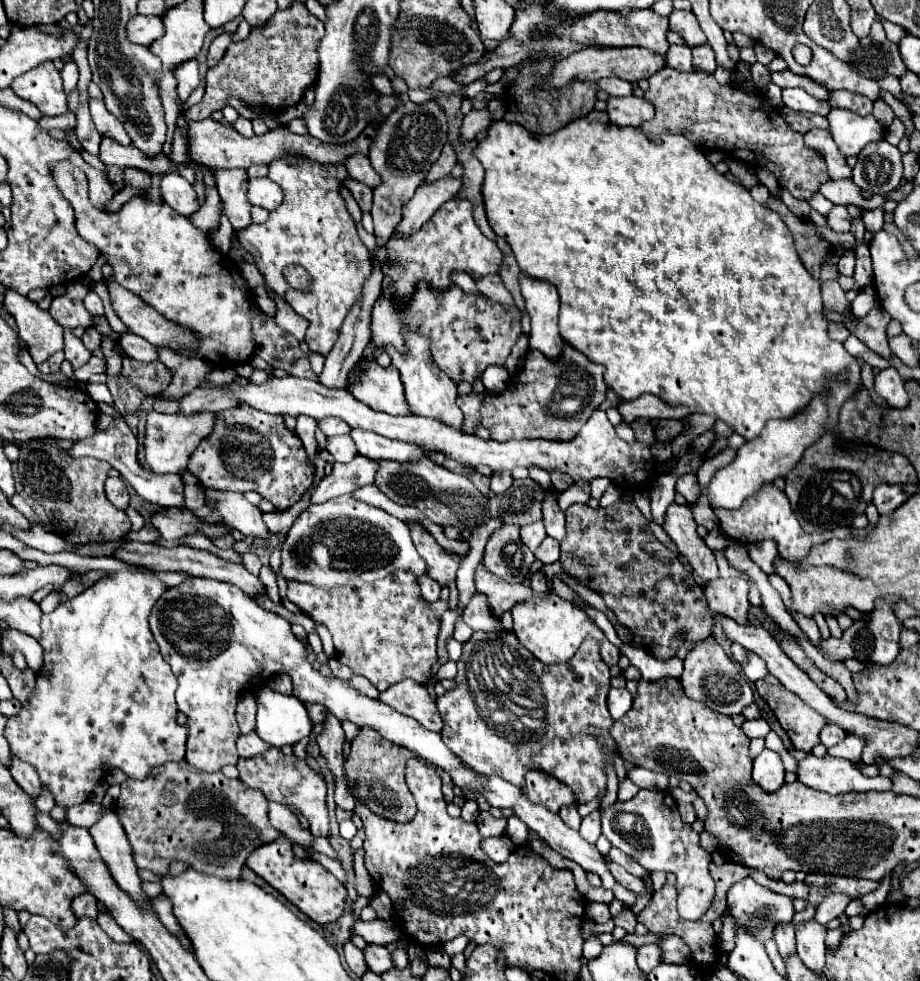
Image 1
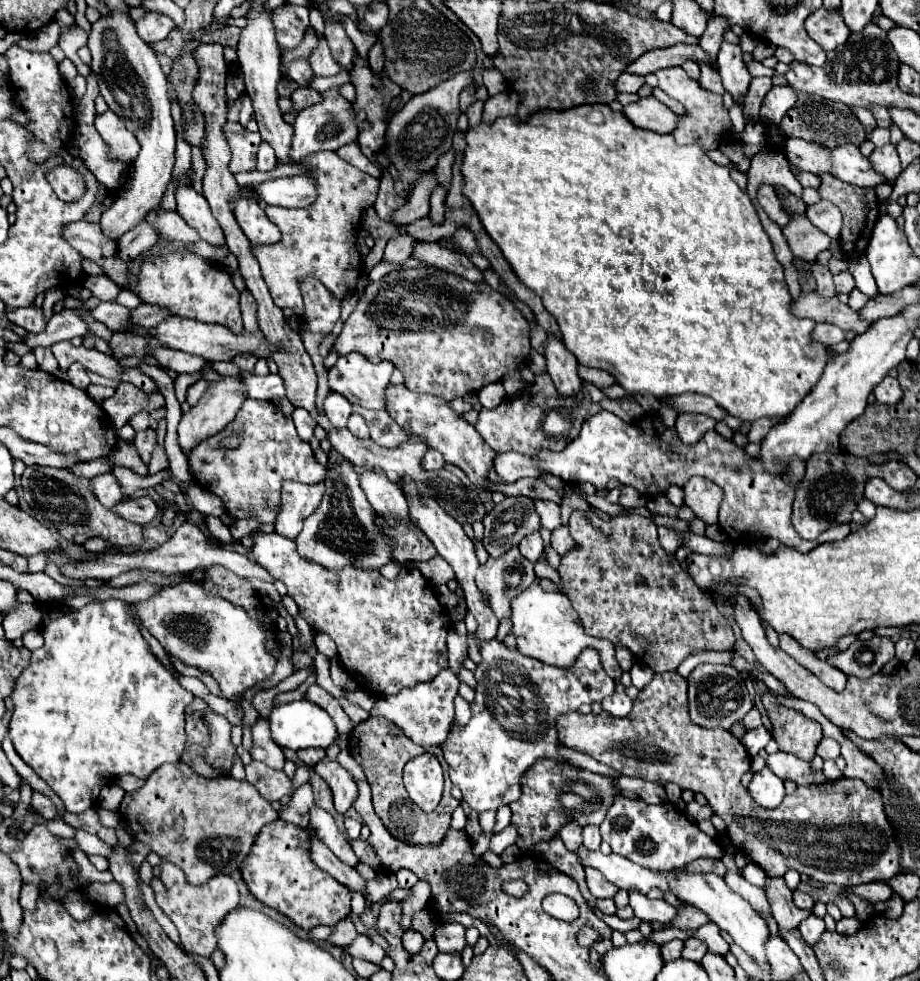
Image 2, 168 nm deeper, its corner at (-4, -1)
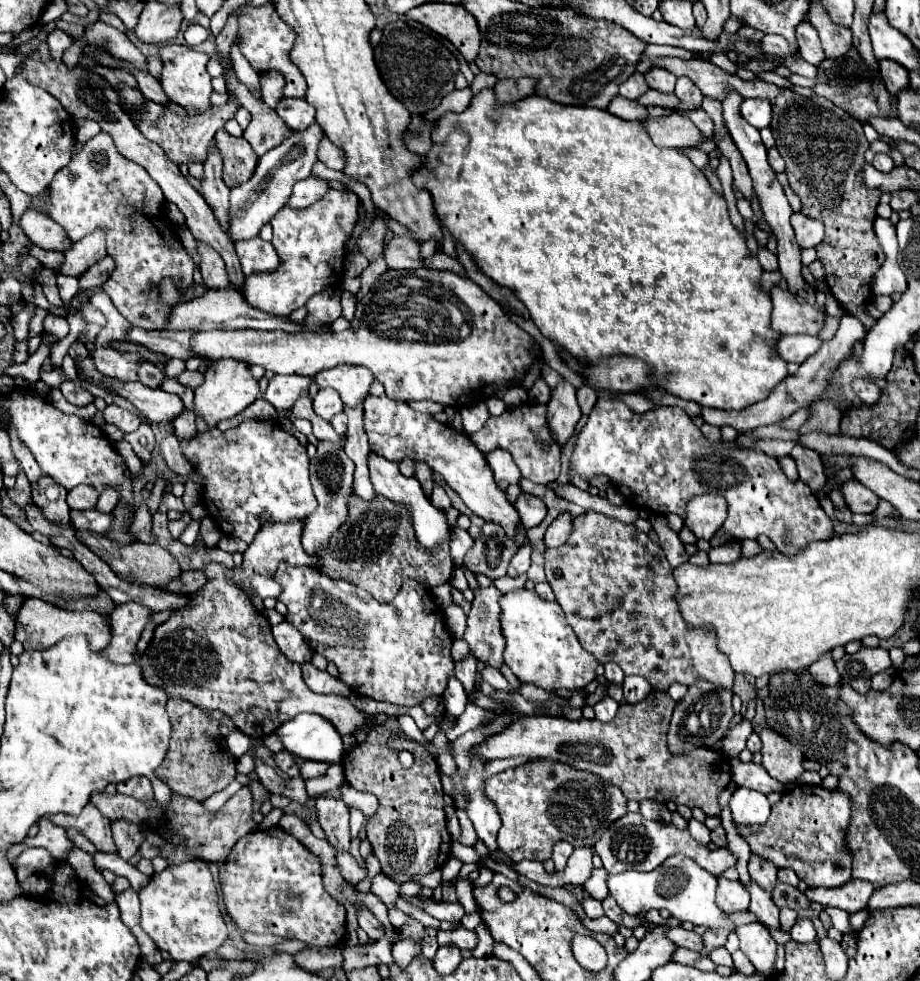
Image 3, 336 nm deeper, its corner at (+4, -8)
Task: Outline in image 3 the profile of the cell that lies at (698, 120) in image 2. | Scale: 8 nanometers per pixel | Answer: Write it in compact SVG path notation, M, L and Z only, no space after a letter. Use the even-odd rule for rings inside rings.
M650 69L650 73L644 73L648 85L652 89L658 89L662 93L674 93L674 75L666 69Z

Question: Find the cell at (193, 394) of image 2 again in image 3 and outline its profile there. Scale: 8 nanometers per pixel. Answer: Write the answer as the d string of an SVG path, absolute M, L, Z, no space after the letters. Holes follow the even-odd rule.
M186 409L180 417L176 417L176 419L172 421L174 433L176 433L176 437L178 437L180 441L184 441L186 437L196 437L196 435L198 435L198 429L196 429L196 425L194 425L194 419L196 419L196 415Z

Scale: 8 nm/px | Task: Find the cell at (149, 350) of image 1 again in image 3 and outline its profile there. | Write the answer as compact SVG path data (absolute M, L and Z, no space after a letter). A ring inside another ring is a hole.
M184 371L180 377L176 377L178 383L182 383L184 387L190 387L190 389L196 389L200 383L202 383L202 373L200 371Z

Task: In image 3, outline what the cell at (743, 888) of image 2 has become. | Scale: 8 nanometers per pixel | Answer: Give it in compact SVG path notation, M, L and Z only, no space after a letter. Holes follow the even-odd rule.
M720 877L716 901L718 901L718 907L722 907L726 913L746 911L748 903L750 903L750 895L740 881L728 881L728 879Z

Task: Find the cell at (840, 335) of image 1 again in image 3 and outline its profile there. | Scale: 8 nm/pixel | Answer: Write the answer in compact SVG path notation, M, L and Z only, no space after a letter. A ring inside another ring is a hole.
M784 335L778 339L778 355L786 363L802 363L818 351L822 341L812 335Z

